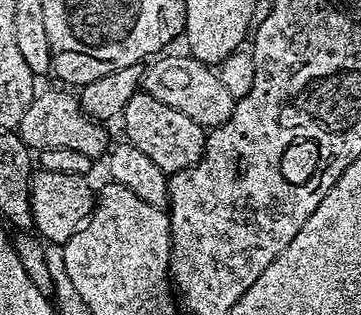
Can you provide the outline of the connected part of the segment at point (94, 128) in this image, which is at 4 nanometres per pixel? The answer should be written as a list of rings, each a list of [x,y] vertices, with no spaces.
[[[46,91],[35,94],[34,100],[24,109],[24,117],[20,117],[17,125],[18,136],[26,142],[31,149],[44,147],[63,147],[64,149],[76,149],[84,153],[92,161],[105,156],[108,150],[106,143],[106,131],[101,122],[95,121],[82,111],[82,104],[74,99],[66,91]]]

